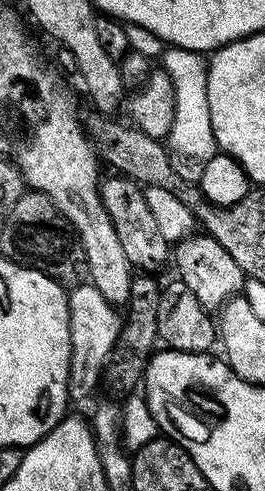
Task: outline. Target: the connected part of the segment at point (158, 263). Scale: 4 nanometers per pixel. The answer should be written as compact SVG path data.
M112 174L112 177L101 179L100 197L106 206L106 214L110 214L110 222L114 226L114 234L122 241L122 250L131 262L133 269L144 274L152 274L170 260L170 241L162 238L162 230L158 230L158 222L154 222L154 214L150 214L150 206L146 206L146 198L141 185L128 177Z

